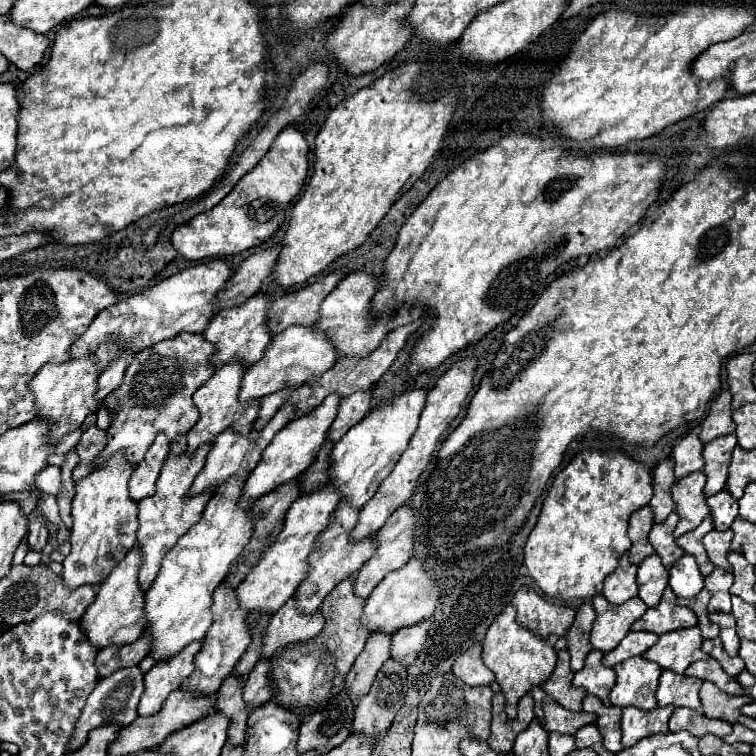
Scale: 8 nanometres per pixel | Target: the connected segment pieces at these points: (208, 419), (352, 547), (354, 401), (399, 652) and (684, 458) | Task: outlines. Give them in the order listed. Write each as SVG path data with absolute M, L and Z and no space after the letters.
M238 361L228 363L220 369L214 371L214 375L194 393L194 405L200 413L198 423L192 427L192 431L188 431L188 455L192 455L200 445L206 443L214 443L214 439L224 431L224 429L232 429L240 435L248 435L252 429L252 423L258 417L258 401L248 401L248 403L240 403L238 401L238 391L240 391L240 381L242 381L244 369Z
M340 503L338 509L334 511L334 525L330 525L330 529L326 529L326 533L322 533L322 537L318 537L318 549L310 555L310 573L306 577L306 581L302 581L302 585L296 589L296 599L298 599L298 613L302 615L312 615L318 611L318 607L322 605L324 597L346 577L354 575L356 571L360 571L360 567L374 555L374 539L366 537L362 541L350 543L350 531L354 529L356 521L358 521L358 511L360 509L352 509L346 503Z
M358 391L354 395L342 399L340 405L338 405L338 415L328 429L330 441L338 443L342 439L342 435L350 427L354 427L358 421L362 421L362 417L368 411L370 411L370 391Z
M430 619L420 625L404 627L398 633L394 633L392 635L392 649L390 649L392 659L402 663L404 667L410 667L424 647L424 641L428 637L428 627L430 627Z
M692 429L676 447L674 447L674 461L676 461L676 479L682 479L694 471L700 471L704 467L704 457L702 457L702 449L704 443L698 439L700 429Z

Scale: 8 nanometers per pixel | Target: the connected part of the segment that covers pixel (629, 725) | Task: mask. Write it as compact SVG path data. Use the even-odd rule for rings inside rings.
M626 707L622 713L622 747L632 747L640 739L668 733L668 719L674 707L656 707L654 711L642 711L638 707Z

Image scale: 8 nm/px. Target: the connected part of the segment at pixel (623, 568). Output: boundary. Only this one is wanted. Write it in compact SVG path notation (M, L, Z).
M624 555L620 559L620 565L618 569L606 577L604 581L604 589L602 589L602 595L614 603L614 605L620 605L632 597L638 595L638 587L636 587L636 565L630 563L628 555Z

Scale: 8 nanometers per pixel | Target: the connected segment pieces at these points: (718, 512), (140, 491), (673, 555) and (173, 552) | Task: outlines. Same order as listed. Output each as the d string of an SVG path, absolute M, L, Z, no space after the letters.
M722 489L720 493L712 495L706 499L710 509L712 509L712 521L714 521L714 529L718 531L726 531L730 529L732 521L738 515L738 501L734 497L730 497L730 493L726 489Z
M160 433L156 437L156 441L150 445L144 461L136 465L136 469L128 481L128 493L130 493L132 501L140 501L148 495L154 495L154 491L156 491L154 483L158 479L158 473L166 461L168 453L170 453L168 439Z
M672 511L666 521L656 523L656 525L652 527L652 531L650 531L650 543L652 543L652 547L656 549L656 553L660 555L662 563L664 563L668 569L674 565L674 561L678 561L678 559L684 555L684 549L676 545L674 535L672 535L672 533L674 533L674 527L676 527L676 523L678 523L678 519L680 519L678 513Z
M232 477L220 487L220 495L208 501L202 519L166 553L162 569L144 597L146 631L152 637L150 655L156 663L172 659L188 643L204 639L212 625L212 593L224 581L232 561L236 561L246 541L252 537L252 513L238 507L242 487L244 481L238 477Z

